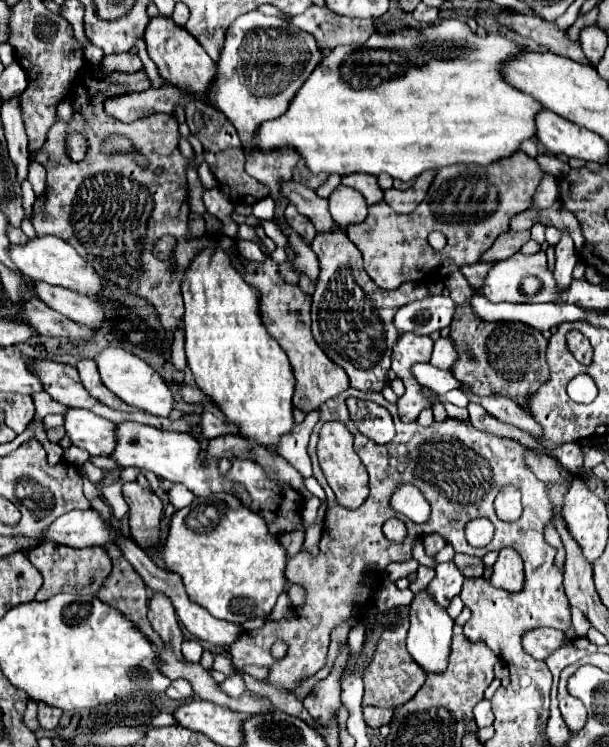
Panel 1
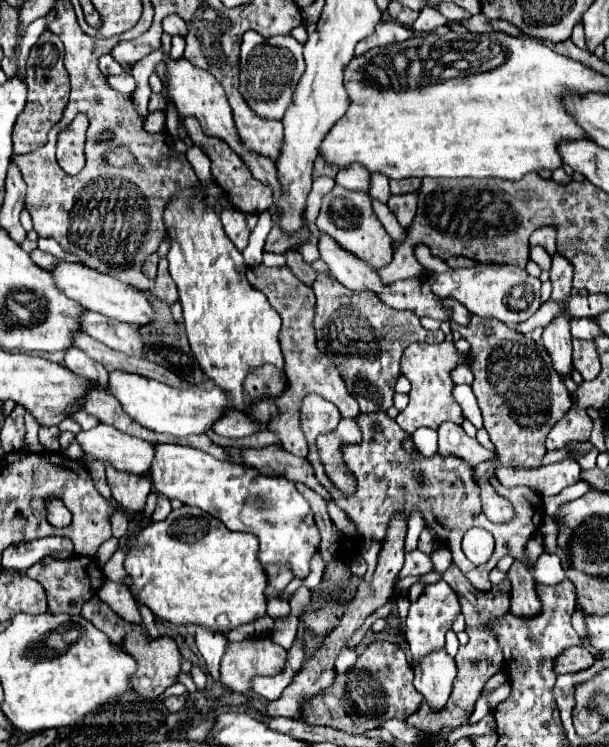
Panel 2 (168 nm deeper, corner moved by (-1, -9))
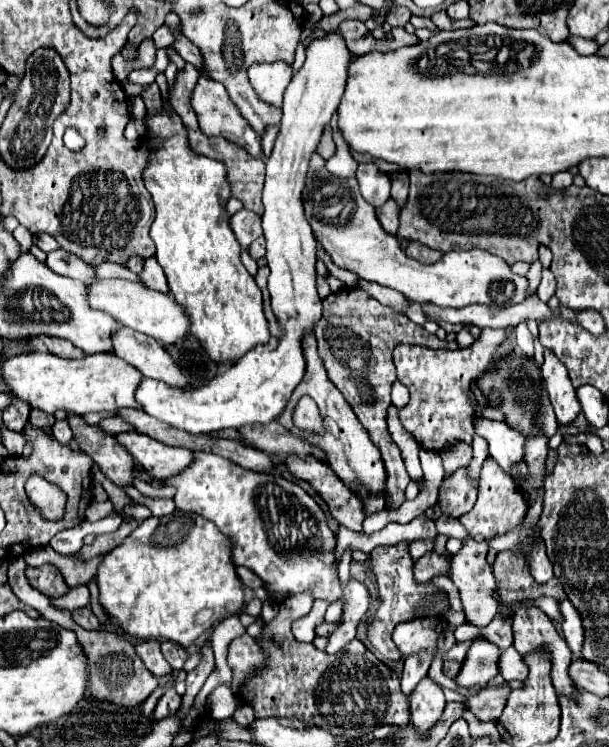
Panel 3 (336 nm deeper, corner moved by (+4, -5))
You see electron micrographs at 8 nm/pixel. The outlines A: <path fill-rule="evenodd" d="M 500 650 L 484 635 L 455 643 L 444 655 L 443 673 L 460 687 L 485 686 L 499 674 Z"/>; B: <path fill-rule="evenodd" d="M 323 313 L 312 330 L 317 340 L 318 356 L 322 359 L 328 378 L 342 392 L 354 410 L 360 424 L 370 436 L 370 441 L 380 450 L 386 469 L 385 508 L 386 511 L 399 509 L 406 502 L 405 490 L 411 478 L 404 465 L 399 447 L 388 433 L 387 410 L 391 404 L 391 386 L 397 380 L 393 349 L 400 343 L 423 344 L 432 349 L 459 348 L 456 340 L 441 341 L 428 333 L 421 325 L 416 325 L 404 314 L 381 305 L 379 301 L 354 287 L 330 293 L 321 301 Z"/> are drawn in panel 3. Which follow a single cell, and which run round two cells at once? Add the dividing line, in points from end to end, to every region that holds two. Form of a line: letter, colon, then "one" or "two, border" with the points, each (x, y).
A: two, border (486, 640), (478, 639), (467, 650), (466, 658), (455, 680)
B: one

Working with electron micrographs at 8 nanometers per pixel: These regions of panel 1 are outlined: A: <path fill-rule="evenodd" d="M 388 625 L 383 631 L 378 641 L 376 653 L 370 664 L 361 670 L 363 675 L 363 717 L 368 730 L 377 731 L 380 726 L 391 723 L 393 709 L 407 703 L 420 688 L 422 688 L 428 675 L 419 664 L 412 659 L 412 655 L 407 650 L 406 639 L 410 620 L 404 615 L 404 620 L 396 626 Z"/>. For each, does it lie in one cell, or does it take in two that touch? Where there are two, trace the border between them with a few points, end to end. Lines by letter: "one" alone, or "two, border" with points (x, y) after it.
A: two, border (363, 706), (377, 705), (392, 709)

